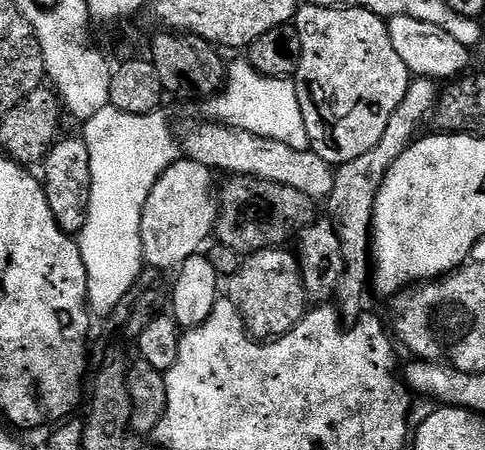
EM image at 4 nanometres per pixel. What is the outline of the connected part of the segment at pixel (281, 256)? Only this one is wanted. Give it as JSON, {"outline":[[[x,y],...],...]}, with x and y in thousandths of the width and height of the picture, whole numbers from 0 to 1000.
{"outline":[[[567,551],[563,556],[532,556],[526,564],[513,567],[501,580],[499,593],[470,622],[474,653],[470,669],[491,687],[491,698],[499,704],[499,716],[507,724],[507,740],[526,756],[563,756],[584,751],[619,711],[635,696],[635,656],[623,629],[623,607],[614,593],[612,571],[604,562],[596,564],[596,553]]]}

